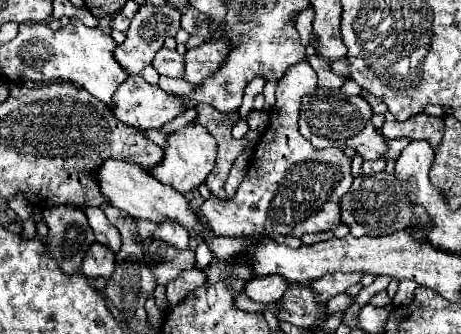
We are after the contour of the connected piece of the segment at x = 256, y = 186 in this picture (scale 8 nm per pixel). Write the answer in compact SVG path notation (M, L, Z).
M304 59L304 61L300 61L300 63L296 63L296 65L292 65L292 69L288 69L286 73L284 73L284 77L278 81L278 87L276 87L276 107L274 107L274 111L270 113L270 125L268 125L268 129L266 129L266 133L260 137L260 143L256 145L256 149L254 149L254 153L252 153L252 157L250 159L254 159L250 165L248 165L248 171L246 171L246 177L244 177L244 181L242 181L242 185L238 187L238 191L236 191L236 195L234 195L234 199L228 199L228 203L226 203L226 207L222 208L224 213L219 214L216 211L216 217L210 217L213 212L208 211L205 212L207 217L207 224L210 229L216 233L216 235L230 235L230 233L234 233L234 237L248 237L248 235L252 235L252 237L270 237L272 233L280 233L280 235L292 235L292 237L302 237L304 233L316 233L316 231L334 231L338 225L340 225L340 199L348 193L348 189L350 189L350 185L352 185L352 175L350 175L350 157L348 155L344 155L344 151L342 149L336 149L336 147L332 147L332 149L314 149L312 145L310 145L310 141L306 141L300 133L298 133L298 117L300 117L300 99L302 99L302 95L306 95L306 93L312 93L316 89L316 71L310 67L310 63Z

